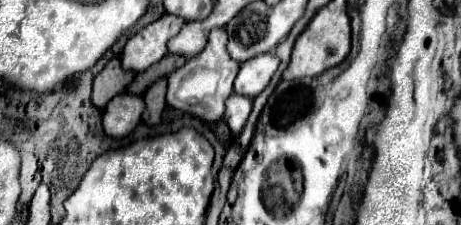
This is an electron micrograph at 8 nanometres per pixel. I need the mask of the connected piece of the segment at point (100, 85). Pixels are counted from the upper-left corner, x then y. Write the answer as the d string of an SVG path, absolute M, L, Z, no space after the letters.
M114 57L106 63L102 73L94 77L94 91L92 91L92 103L98 109L104 109L108 101L120 93L126 91L130 81L134 79L134 73L124 71L120 65L120 59Z

